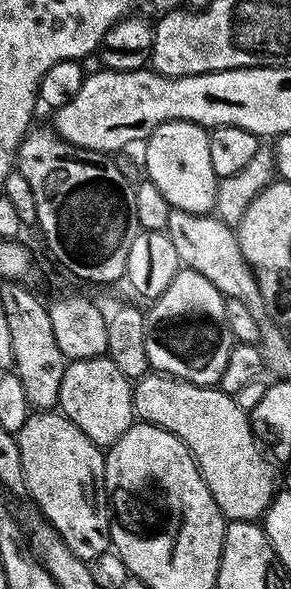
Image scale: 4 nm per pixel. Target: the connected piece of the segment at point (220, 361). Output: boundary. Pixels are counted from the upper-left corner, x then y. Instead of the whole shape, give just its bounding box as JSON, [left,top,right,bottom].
[145,269,233,387]

